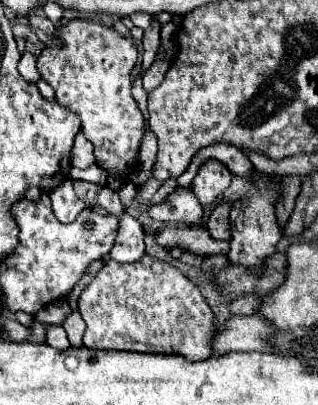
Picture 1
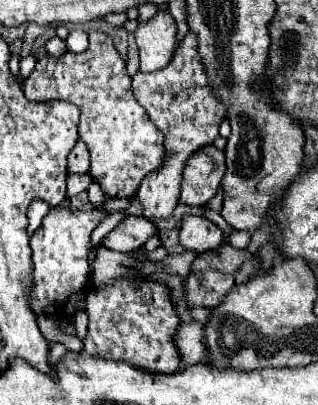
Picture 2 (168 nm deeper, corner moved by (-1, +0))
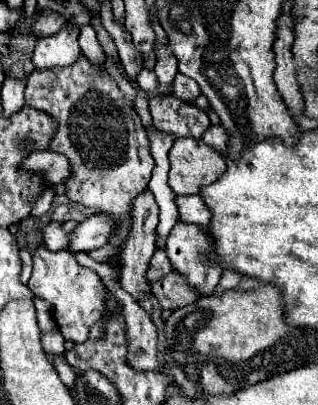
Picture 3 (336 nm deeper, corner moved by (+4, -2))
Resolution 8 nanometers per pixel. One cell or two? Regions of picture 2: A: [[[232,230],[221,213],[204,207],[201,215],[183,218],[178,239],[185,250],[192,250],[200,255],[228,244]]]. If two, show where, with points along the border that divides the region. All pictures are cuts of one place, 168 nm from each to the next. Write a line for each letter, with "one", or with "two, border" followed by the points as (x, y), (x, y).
A: two, border (201, 215), (212, 221), (222, 231), (224, 243)

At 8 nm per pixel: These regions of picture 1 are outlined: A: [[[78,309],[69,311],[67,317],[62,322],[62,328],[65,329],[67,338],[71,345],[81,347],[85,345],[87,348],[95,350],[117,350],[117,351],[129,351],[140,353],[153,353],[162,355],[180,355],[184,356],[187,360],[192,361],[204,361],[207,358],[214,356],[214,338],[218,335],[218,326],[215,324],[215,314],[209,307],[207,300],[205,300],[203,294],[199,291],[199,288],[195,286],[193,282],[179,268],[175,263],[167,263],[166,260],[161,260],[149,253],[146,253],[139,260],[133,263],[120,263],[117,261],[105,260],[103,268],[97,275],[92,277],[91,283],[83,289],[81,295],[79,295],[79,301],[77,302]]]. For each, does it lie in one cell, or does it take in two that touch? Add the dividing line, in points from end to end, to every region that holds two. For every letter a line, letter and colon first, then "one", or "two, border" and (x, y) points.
A: two, border (78, 309), (77, 311), (85, 324), (84, 344)

